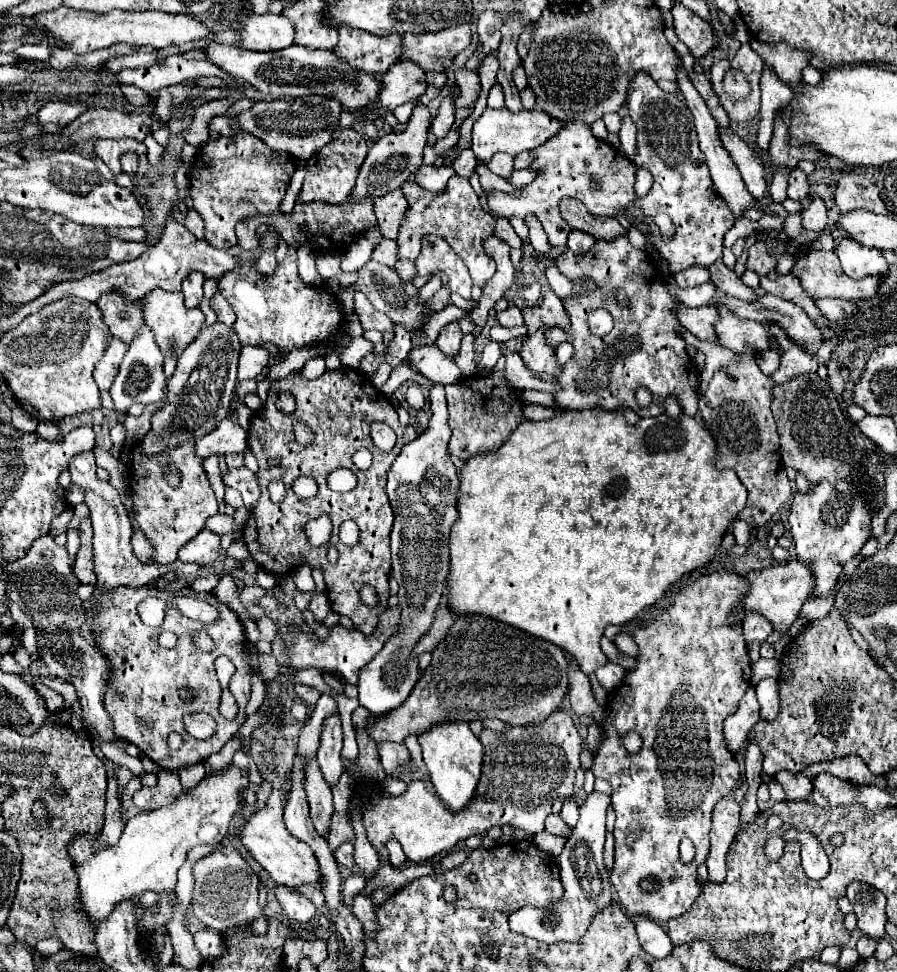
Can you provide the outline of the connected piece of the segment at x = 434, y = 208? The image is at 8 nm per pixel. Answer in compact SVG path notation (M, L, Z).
M460 175L450 177L444 195L426 191L418 183L410 183L410 181L404 183L402 191L404 191L404 195L410 203L410 209L408 209L406 219L402 221L400 231L398 231L398 259L414 261L418 257L418 251L420 251L420 239L428 233L440 235L442 239L446 239L450 243L450 247L456 251L456 255L470 269L470 275L472 275L472 281L474 281L472 299L478 301L486 281L496 271L496 265L494 265L492 257L488 257L482 249L482 241L494 234L494 217L480 207L478 195L474 193L468 179L464 179Z

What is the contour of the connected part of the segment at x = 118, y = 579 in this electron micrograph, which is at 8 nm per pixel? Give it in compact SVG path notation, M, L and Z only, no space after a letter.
M84 451L84 453L78 453L70 459L70 475L72 475L72 483L80 485L86 493L86 505L90 507L90 519L92 519L92 527L94 527L94 573L98 577L98 583L96 583L96 591L94 591L94 597L96 595L102 595L104 591L112 591L120 585L128 585L128 587L142 587L142 585L148 585L150 581L162 577L164 573L174 571L177 577L195 576L200 566L196 563L184 563L180 560L176 560L174 563L168 566L160 565L159 563L140 563L132 551L132 545L130 545L130 537L132 537L132 523L128 519L128 513L122 505L122 499L118 495L118 489L112 487L108 481L100 481L96 477L96 461L94 461L94 453L92 451Z

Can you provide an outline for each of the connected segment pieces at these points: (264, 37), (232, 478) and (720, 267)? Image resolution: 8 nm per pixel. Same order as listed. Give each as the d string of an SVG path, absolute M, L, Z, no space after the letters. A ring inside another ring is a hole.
M250 15L238 31L240 31L240 39L236 47L248 49L248 51L278 51L294 43L292 23L284 15Z
M240 467L240 469L230 469L224 475L224 485L234 487L242 493L244 499L244 507L248 511L252 511L252 507L256 507L258 499L260 499L260 487L258 487L258 479L256 475L248 469L248 467Z
M716 259L716 263L708 265L708 271L710 271L710 277L712 281L716 283L716 287L726 293L726 295L734 295L738 299L744 299L744 301L752 301L752 299L758 299L758 295L746 287L732 269L728 269L722 259Z

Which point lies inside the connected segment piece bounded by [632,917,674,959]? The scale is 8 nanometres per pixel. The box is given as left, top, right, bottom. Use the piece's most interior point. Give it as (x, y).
(652, 937)

